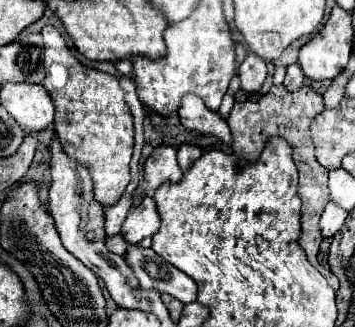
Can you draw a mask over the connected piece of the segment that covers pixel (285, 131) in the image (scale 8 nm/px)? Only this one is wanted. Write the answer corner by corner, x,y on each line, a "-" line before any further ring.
283,85
279,87
271,87
269,93
265,93
263,97
259,97
259,101
245,101
245,103
235,103
231,117
227,119
227,125
233,133
233,153
237,157
243,157
247,161
257,161
263,147
267,145
267,137
269,135
281,135
285,137
285,141
291,145
293,149
293,159
295,165
299,169
299,197
303,199
303,209
301,209
301,235
299,235
299,245
303,247
303,251
307,253
311,265
315,269
319,269
329,285
333,289
339,289
339,281
337,277
333,277
333,273
329,273
319,261
317,261
317,253
319,253
319,245
323,241
321,229
319,229
319,217
325,209
325,205
329,203
329,187
327,187
327,175
329,171
325,167
319,165
319,161
315,159
313,153
313,141
311,141
311,133
309,133
309,125
313,121
313,117
323,109
323,97
319,93
315,93
311,87
301,87
299,91
289,93

